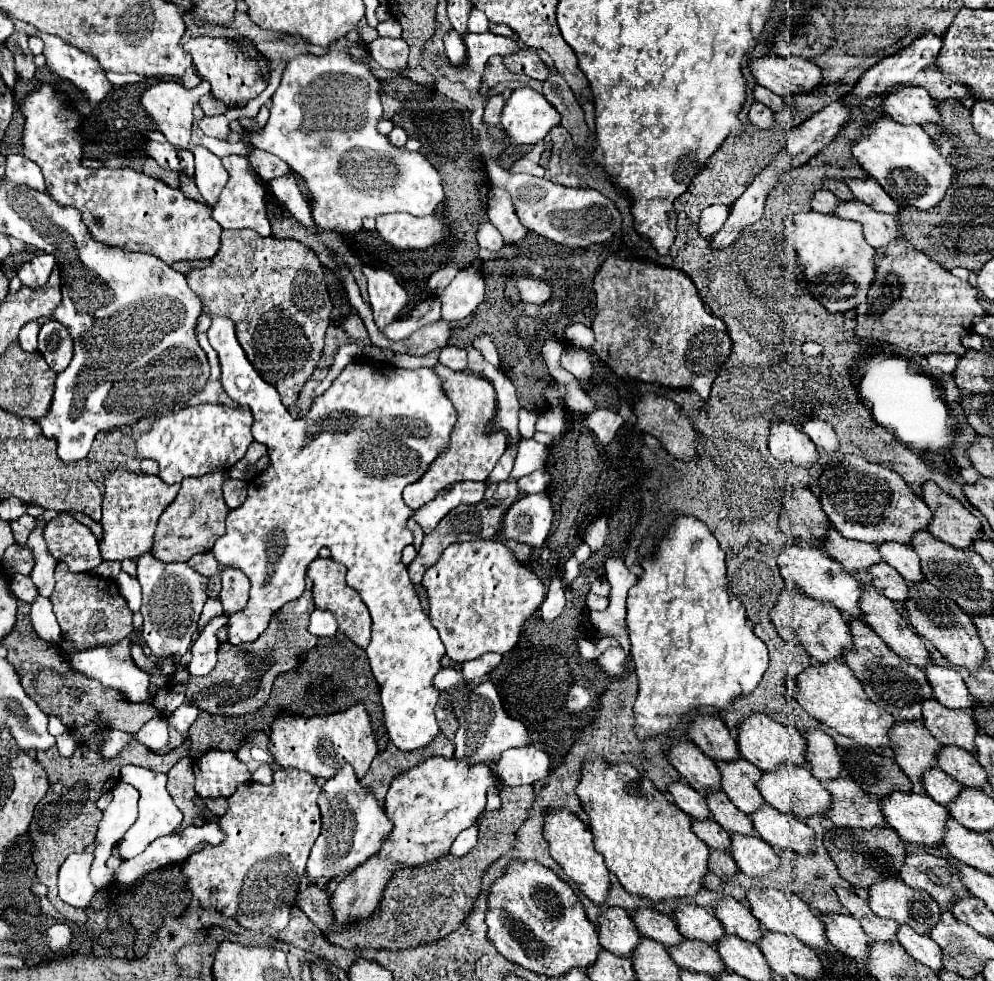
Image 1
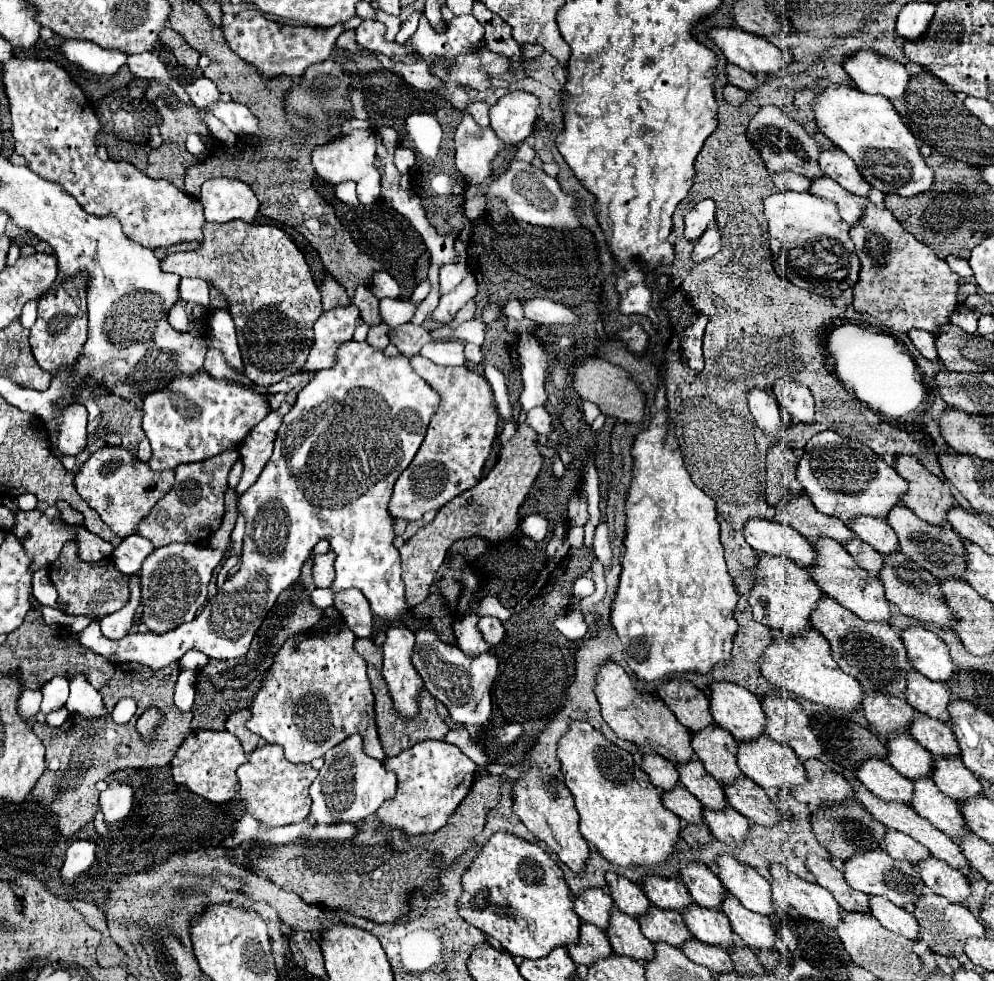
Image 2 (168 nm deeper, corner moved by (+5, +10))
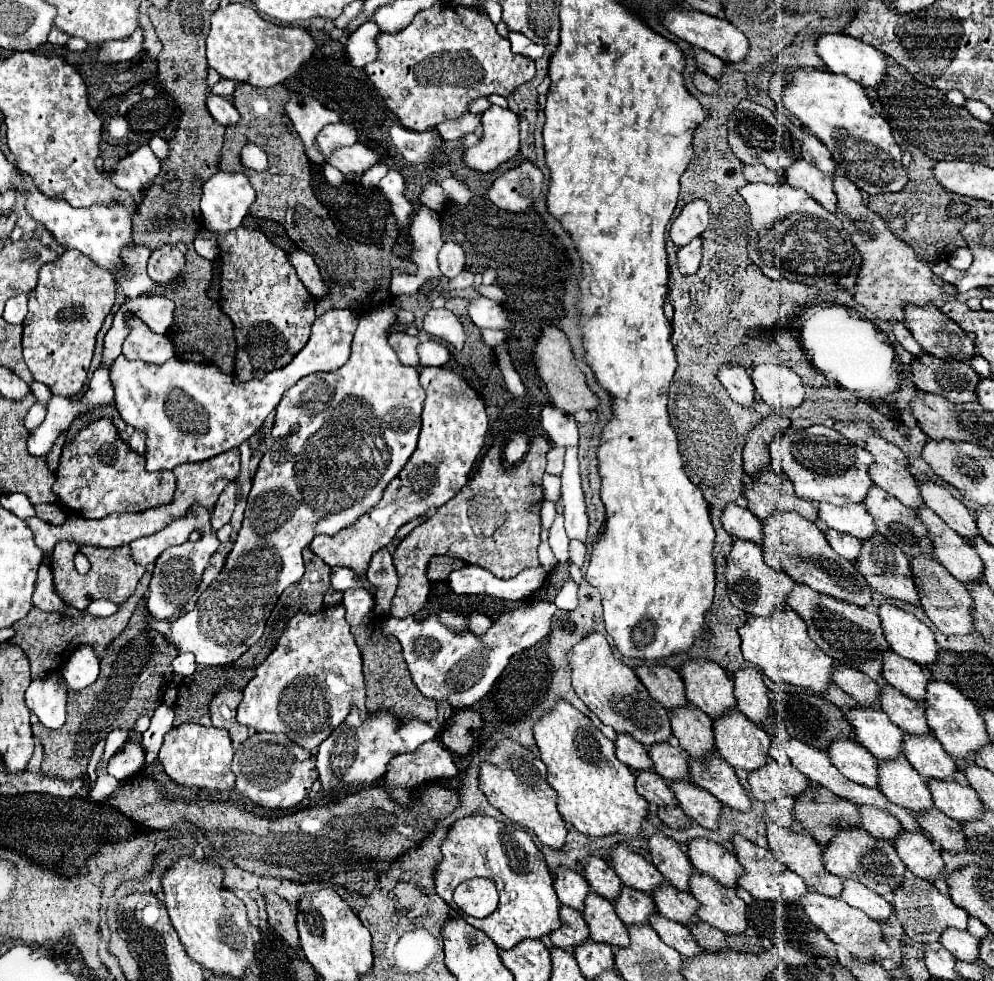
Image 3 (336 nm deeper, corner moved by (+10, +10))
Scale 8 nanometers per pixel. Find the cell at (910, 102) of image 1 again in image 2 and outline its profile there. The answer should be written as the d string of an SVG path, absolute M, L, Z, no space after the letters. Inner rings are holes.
M861 49L853 57L845 59L843 67L853 79L855 87L863 93L877 93L889 101L905 99L911 75L901 63L871 49Z

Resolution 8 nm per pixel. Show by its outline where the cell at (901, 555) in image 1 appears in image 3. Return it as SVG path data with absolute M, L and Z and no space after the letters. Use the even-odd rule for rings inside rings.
M816 503L818 523L822 527L832 527L842 533L850 533L856 539L870 539L876 533L872 517L866 513L864 505L828 505Z

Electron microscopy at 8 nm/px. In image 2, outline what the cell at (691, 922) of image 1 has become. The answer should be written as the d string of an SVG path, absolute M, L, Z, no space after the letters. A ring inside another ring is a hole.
M647 877L643 881L643 887L651 903L661 909L675 909L683 913L689 905L693 905L691 893L679 881L663 879L663 877Z

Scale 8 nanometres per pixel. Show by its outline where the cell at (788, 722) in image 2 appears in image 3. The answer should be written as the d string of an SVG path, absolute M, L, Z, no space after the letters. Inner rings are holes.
M750 667L740 669L732 675L732 683L738 711L742 711L754 723L766 719L770 711L770 697L760 673Z

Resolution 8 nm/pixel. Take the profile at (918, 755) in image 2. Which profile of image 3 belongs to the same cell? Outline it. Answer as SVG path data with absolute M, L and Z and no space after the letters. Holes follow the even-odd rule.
M852 707L844 717L854 727L856 741L862 743L876 759L896 759L902 755L904 733L880 707Z

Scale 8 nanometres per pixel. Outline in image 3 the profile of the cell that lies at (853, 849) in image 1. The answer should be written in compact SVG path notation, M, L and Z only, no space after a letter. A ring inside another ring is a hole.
M810 785L804 793L800 793L800 797L794 797L794 817L796 821L802 825L802 829L806 829L820 845L828 845L828 839L832 837L832 833L836 833L842 827L858 827L860 825L860 815L854 803L850 803L848 799L840 799L836 797L832 791L824 789L824 787L814 787Z

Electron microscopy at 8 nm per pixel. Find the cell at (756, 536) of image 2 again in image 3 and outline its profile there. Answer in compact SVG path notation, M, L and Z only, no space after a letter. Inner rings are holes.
M726 505L724 513L722 513L722 527L738 539L746 539L746 541L754 541L760 543L762 539L762 523L760 519L756 519L756 515L752 515L746 507L740 505Z

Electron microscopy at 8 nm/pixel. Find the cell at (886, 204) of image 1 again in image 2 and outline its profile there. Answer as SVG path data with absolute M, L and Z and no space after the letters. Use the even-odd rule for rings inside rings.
M831 149L831 151L821 151L819 155L819 165L825 175L835 179L843 189L851 191L853 195L869 195L871 185L861 177L857 165L853 165L851 157L843 153L841 149Z

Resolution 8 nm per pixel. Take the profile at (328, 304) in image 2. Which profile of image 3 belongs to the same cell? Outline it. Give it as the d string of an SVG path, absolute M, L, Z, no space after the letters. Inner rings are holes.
M294 249L288 253L288 261L292 263L292 267L296 269L300 281L304 283L304 287L314 295L314 297L324 297L328 287L324 285L322 277L320 277L320 271L318 271L318 265L314 263L312 255L308 255L306 251L300 251L300 249Z

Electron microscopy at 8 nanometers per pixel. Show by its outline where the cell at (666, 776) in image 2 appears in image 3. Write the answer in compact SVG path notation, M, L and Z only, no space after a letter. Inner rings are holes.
M618 733L616 735L616 757L626 763L632 771L638 771L638 769L650 769L652 767L652 761L648 757L648 751L644 745L636 743L632 735L628 733Z

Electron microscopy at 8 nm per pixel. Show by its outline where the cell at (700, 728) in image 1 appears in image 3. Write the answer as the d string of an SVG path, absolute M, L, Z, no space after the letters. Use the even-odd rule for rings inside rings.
M640 665L636 667L638 679L644 683L644 687L650 691L650 695L660 701L666 709L674 709L678 705L686 703L684 683L678 671L666 667L666 665Z

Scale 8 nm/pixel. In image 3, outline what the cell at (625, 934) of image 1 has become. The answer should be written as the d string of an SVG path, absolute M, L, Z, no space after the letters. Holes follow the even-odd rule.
M556 869L554 889L562 905L568 905L576 911L584 911L584 899L590 893L584 877L572 869Z

